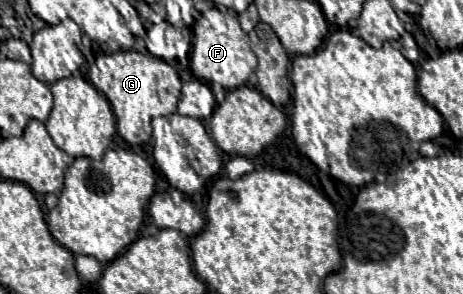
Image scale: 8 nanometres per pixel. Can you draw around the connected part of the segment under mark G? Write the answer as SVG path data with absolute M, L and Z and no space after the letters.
M139 51L100 54L90 66L89 80L111 103L117 117L117 131L129 145L141 145L151 139L151 119L167 117L177 111L181 79L163 59Z

